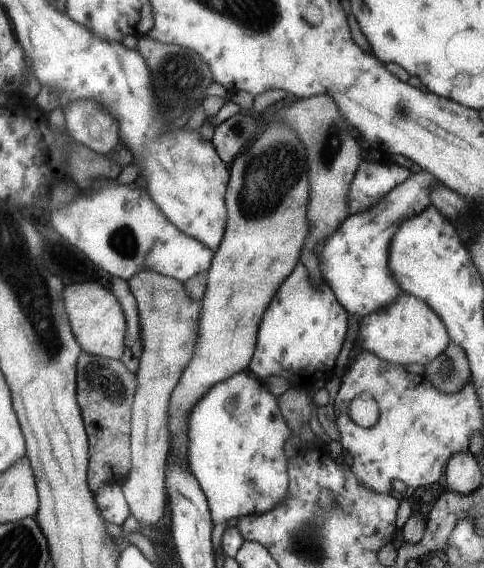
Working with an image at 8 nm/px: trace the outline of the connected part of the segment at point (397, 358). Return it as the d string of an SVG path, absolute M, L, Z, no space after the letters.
M404 292L400 293L400 297L386 309L372 311L368 315L359 317L356 339L364 351L374 353L378 359L403 366L410 363L428 365L443 353L448 343L451 343L450 332L435 308L431 308L416 296Z

